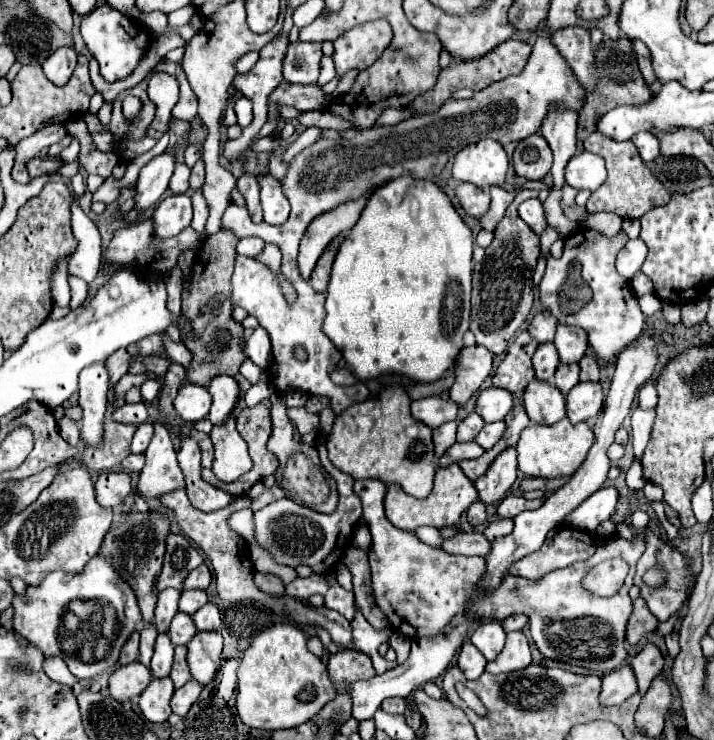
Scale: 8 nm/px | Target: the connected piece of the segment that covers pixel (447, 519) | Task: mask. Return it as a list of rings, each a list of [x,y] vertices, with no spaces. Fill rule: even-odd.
[[[451,464],[447,468],[439,468],[435,474],[435,486],[431,494],[423,500],[411,498],[403,492],[401,486],[387,486],[387,496],[385,496],[385,514],[389,522],[401,530],[415,530],[419,526],[435,526],[435,528],[445,528],[445,526],[455,526],[461,518],[461,514],[479,498],[475,484],[463,474],[459,464]]]

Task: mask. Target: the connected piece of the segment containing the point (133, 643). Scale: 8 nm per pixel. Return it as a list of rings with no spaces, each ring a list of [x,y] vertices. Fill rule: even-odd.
[[[139,632],[131,634],[131,638],[127,640],[127,644],[123,646],[121,650],[121,658],[119,658],[119,664],[131,664],[139,658]]]

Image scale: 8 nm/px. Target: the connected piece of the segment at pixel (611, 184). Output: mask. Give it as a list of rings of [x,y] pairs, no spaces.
[[[595,132],[585,140],[585,150],[601,154],[607,162],[607,172],[609,172],[609,176],[601,184],[601,188],[595,190],[591,194],[591,198],[587,200],[587,212],[613,212],[623,218],[639,218],[647,210],[669,202],[671,194],[661,186],[661,182],[653,176],[653,172],[643,164],[641,156],[631,140],[617,142],[617,140],[607,138],[601,132]]]

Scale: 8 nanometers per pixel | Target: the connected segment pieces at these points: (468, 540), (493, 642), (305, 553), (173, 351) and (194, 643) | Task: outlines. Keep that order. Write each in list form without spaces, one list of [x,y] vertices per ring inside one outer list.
[[[477,530],[459,532],[457,536],[443,542],[443,550],[461,556],[487,556],[491,550],[491,542],[487,542],[487,538]]]
[[[491,620],[491,622],[479,624],[479,626],[471,632],[469,640],[471,640],[471,644],[473,644],[487,660],[493,660],[493,658],[503,650],[505,632],[503,632],[503,626],[501,626],[497,620]]]
[[[320,445],[317,452],[319,452],[321,466],[337,482],[339,502],[335,512],[333,514],[317,514],[315,510],[305,508],[303,504],[297,504],[291,498],[283,498],[283,500],[271,502],[271,506],[265,506],[263,510],[253,512],[253,520],[255,520],[255,540],[257,540],[257,544],[261,546],[261,542],[263,542],[263,550],[267,550],[277,564],[285,564],[285,566],[309,564],[313,568],[313,572],[325,574],[339,560],[341,544],[347,544],[353,536],[353,534],[347,534],[347,524],[357,524],[359,522],[359,518],[361,518],[361,500],[353,492],[353,482],[355,480],[349,474],[343,474],[341,470],[335,468],[327,458],[326,445]]]
[[[161,332],[161,336],[163,336],[163,352],[165,352],[171,360],[175,360],[177,364],[187,366],[189,358],[191,358],[191,352],[189,352],[181,342],[173,342],[167,332]]]
[[[197,632],[187,644],[187,664],[199,684],[209,684],[221,666],[223,638],[219,632]]]

